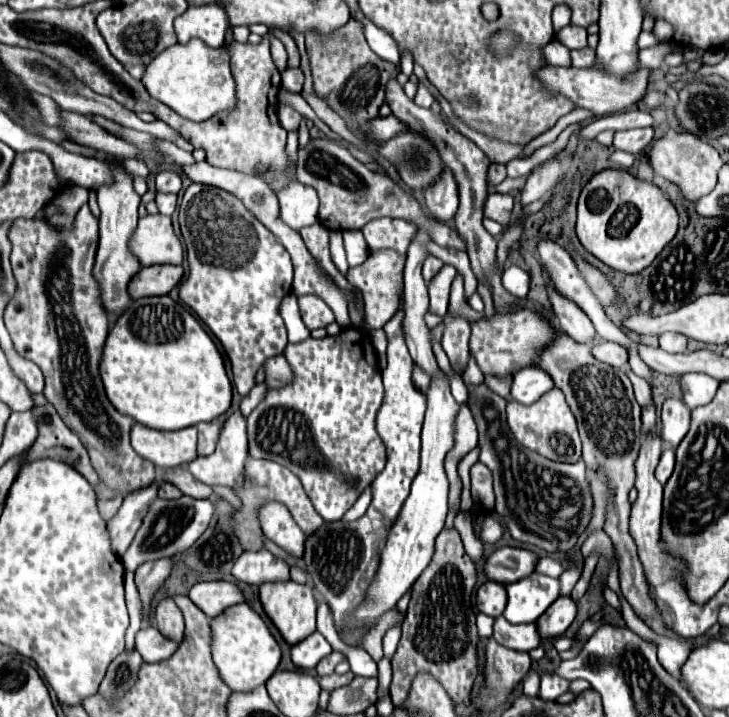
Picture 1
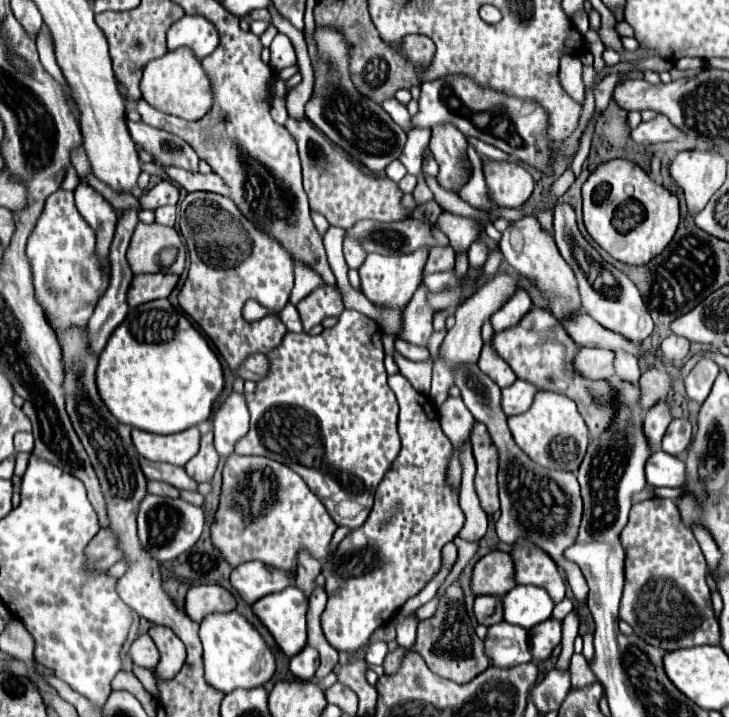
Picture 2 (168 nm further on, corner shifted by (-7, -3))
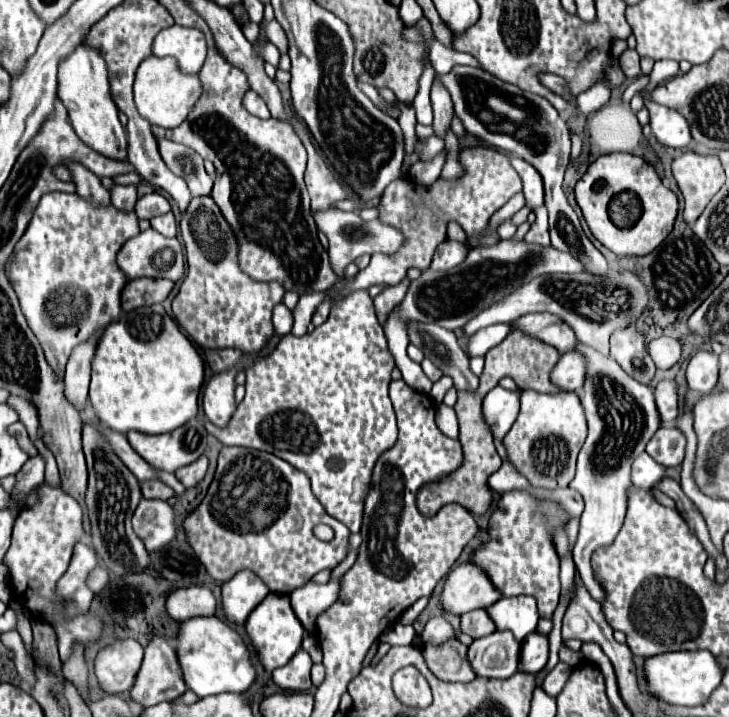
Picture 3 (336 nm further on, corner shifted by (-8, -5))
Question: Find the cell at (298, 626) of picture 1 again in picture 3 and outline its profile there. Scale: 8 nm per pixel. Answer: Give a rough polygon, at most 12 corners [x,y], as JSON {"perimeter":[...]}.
{"perimeter":[[270,592],[246,634],[272,672],[298,652],[304,628],[286,594]]}

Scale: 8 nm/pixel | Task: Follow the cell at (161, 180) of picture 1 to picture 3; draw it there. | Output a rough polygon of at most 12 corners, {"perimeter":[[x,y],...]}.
{"perimeter":[[158,192],[136,202],[138,218],[154,218],[170,212],[168,200]]}

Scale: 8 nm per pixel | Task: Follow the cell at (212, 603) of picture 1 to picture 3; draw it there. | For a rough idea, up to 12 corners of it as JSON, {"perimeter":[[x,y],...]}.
{"perimeter":[[204,586],[168,594],[176,622],[214,616],[216,598]]}

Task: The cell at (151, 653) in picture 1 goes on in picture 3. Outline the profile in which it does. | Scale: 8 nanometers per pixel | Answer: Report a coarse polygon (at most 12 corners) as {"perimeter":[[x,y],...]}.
{"perimeter":[[116,640],[94,658],[106,694],[128,692],[144,648]]}

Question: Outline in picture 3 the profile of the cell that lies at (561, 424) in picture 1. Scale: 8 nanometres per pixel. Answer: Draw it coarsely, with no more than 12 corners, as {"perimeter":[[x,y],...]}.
{"perimeter":[[520,392],[506,456],[532,486],[566,488],[586,438],[576,392]]}

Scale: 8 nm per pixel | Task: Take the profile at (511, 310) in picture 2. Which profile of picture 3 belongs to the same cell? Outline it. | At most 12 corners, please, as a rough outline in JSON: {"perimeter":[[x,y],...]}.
{"perimeter":[[492,324],[472,334],[468,358],[486,356],[500,344],[508,324]]}

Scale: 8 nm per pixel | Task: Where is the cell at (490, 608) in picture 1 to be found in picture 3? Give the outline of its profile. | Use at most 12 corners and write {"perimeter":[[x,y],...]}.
{"perimeter":[[472,610],[460,618],[460,630],[472,638],[496,628],[486,610]]}

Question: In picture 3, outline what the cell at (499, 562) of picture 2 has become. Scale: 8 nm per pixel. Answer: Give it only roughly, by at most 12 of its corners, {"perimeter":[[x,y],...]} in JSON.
{"perimeter":[[474,564],[444,582],[440,608],[462,616],[500,598]]}

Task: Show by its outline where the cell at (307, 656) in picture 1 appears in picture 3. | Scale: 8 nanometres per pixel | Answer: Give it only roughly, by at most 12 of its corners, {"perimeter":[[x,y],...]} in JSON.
{"perimeter":[[298,650],[290,662],[272,672],[282,690],[312,688],[308,652]]}

